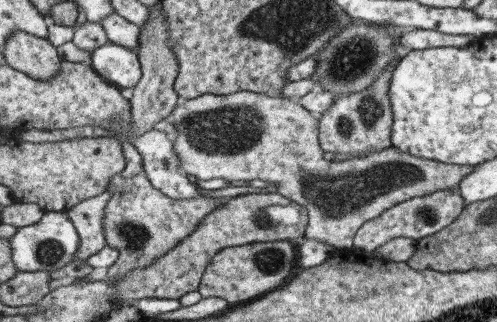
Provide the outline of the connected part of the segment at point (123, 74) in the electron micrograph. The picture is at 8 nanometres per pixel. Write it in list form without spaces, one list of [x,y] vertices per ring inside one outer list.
[[[107,41],[90,52],[90,67],[111,85],[131,88],[141,78],[141,65],[135,52]]]

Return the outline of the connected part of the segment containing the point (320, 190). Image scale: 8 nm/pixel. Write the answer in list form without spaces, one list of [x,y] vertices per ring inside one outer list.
[[[237,91],[233,94],[202,94],[197,98],[190,98],[189,100],[180,100],[174,106],[174,109],[167,117],[175,130],[177,130],[177,136],[173,141],[173,150],[177,155],[180,162],[180,168],[187,175],[194,176],[197,180],[211,180],[215,178],[221,178],[223,180],[263,180],[271,185],[277,187],[277,193],[280,196],[288,198],[291,202],[298,204],[301,210],[307,212],[307,224],[304,229],[303,237],[306,239],[315,239],[329,246],[334,246],[338,251],[349,250],[352,247],[352,238],[356,233],[356,230],[369,219],[378,217],[381,211],[387,210],[395,203],[407,200],[408,198],[415,196],[427,196],[427,194],[433,194],[433,192],[441,192],[441,190],[449,190],[449,192],[458,190],[458,182],[470,172],[470,168],[466,166],[449,164],[439,162],[436,160],[429,160],[424,158],[414,157],[412,154],[400,151],[395,147],[387,147],[369,154],[365,154],[363,157],[353,158],[336,158],[333,160],[325,160],[323,158],[323,152],[318,145],[318,119],[313,116],[305,107],[295,103],[292,99],[283,97],[270,97],[261,93],[249,92],[249,91]]]

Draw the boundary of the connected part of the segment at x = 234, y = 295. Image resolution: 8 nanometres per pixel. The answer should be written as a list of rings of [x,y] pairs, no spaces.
[[[280,240],[223,247],[210,258],[202,272],[197,291],[203,298],[221,298],[230,305],[249,302],[282,286],[295,274],[295,262],[295,242]]]

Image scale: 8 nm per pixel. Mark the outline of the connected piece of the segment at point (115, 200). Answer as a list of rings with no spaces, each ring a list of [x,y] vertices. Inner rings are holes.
[[[144,171],[127,178],[123,178],[120,172],[114,174],[108,180],[106,189],[111,198],[107,200],[103,209],[103,236],[106,245],[117,250],[118,254],[105,274],[104,281],[107,284],[114,284],[120,276],[152,264],[162,253],[171,250],[189,236],[203,217],[219,208],[225,201],[218,196],[208,197],[203,194],[187,200],[163,196],[159,190],[153,188]]]

